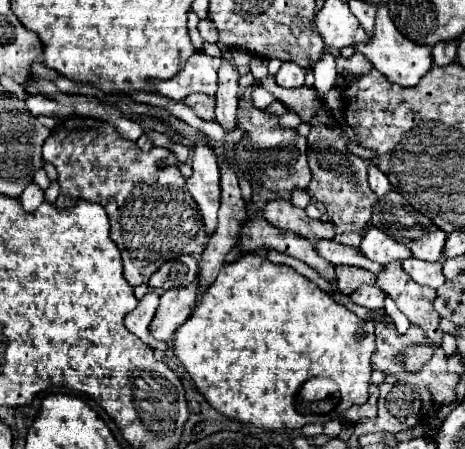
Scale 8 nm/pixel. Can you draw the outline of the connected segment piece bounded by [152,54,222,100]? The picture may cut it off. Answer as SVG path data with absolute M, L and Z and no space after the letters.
M192 54L186 62L186 68L178 72L178 76L170 80L154 80L154 92L168 96L172 100L184 100L194 92L202 94L216 94L218 88L218 68L222 58L208 56L208 54Z

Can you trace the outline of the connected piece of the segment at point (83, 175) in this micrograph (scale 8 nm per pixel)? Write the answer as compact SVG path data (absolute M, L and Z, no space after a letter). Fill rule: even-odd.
M90 116L62 120L44 142L44 160L58 170L60 194L56 208L70 208L82 198L106 210L110 238L122 254L124 278L134 288L146 284L170 260L170 254L200 256L208 244L196 202L188 196L184 176L170 162L170 156L168 148L142 152L136 142L126 140L112 124Z

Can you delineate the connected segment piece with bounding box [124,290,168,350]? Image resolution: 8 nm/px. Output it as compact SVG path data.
M150 290L136 306L136 310L128 312L126 318L124 318L124 326L136 334L142 342L146 342L148 346L152 346L154 350L166 350L166 342L160 342L156 340L154 336L148 334L148 326L154 318L154 312L156 312L156 306L158 306L158 294L154 290Z

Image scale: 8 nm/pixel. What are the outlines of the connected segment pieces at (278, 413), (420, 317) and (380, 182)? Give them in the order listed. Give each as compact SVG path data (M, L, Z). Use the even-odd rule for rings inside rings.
M248 254L248 256L242 256L240 260L236 260L232 264L226 264L220 270L216 282L204 292L204 296L200 298L200 302L194 308L192 316L176 330L174 356L184 364L184 368L188 370L190 378L194 380L194 384L202 392L202 396L208 400L208 404L214 410L218 410L220 414L224 414L228 418L234 418L234 420L240 420L240 422L246 422L246 424L252 424L252 426L258 426L258 428L264 428L264 430L282 430L282 428L300 430L302 426L306 426L310 422L326 424L330 420L338 420L340 414L344 410L348 410L350 406L366 404L366 400L368 400L368 384L370 384L370 374L372 374L370 358L376 352L376 342L374 342L376 338L374 338L374 334L368 334L368 336L360 338L362 334L364 332L360 328L360 318L354 312L350 312L348 308L344 308L342 304L338 304L328 292L322 292L314 282L300 276L294 268L276 266L276 264L268 262L266 258L260 258L256 254ZM312 378L328 378L328 380L332 380L332 384L336 386L336 392L324 396L322 400L306 398L306 394L302 394L302 386Z
M391 262L390 264L384 265L384 270L380 272L377 276L376 285L382 289L386 290L390 294L390 298L396 302L398 310L410 320L412 326L420 326L424 330L424 334L428 338L432 338L432 342L436 346L440 346L442 342L442 330L438 328L440 324L440 314L434 310L434 298L436 298L436 290L428 288L428 286L420 286L416 284L402 268L401 262Z
M368 164L368 184L376 192L376 196L386 196L390 192L390 182L384 172L376 168L376 164Z

